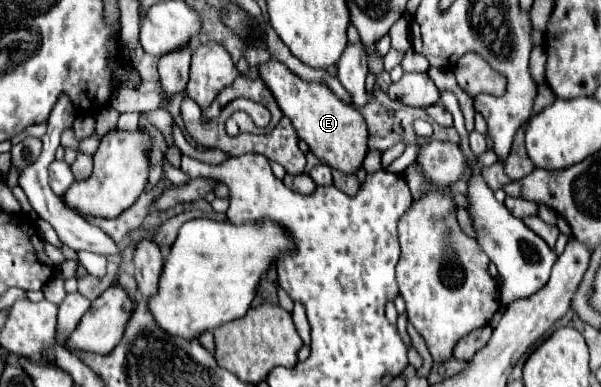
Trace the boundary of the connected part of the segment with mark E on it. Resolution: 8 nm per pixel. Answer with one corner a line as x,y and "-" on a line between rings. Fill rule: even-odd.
278,60
262,64
260,76
274,94
284,116
292,120
298,136
310,146
312,154
318,160
322,160
330,168
340,170
342,174
356,174
362,168
362,162
368,152
368,128
356,108
340,102
328,86
298,78

